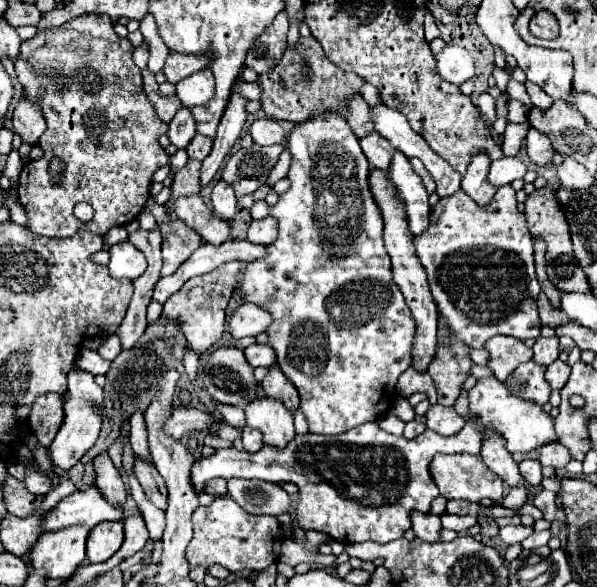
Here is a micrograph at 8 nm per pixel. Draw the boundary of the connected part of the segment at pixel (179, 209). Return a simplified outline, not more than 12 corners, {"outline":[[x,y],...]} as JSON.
{"outline":[[199,194],[177,198],[173,210],[209,244],[231,236]]}

